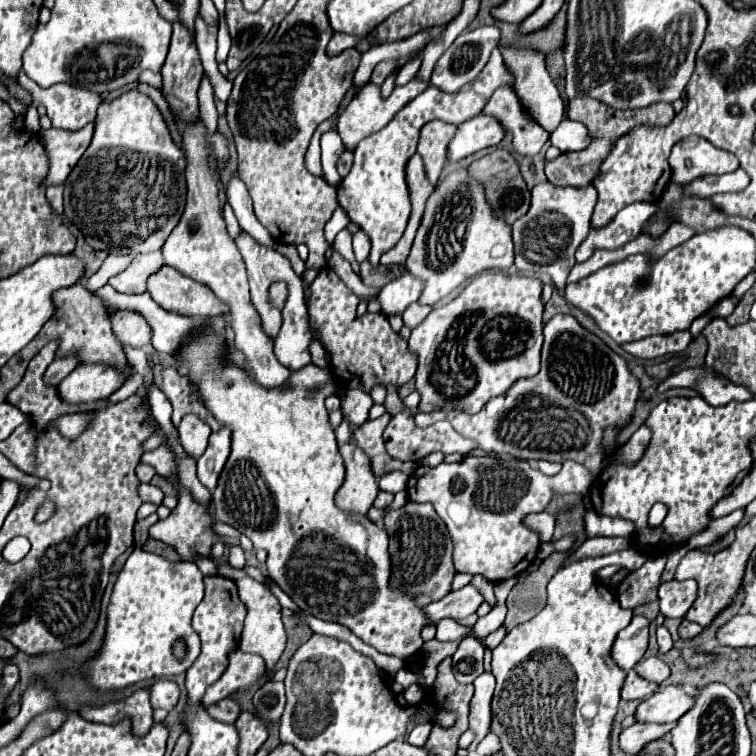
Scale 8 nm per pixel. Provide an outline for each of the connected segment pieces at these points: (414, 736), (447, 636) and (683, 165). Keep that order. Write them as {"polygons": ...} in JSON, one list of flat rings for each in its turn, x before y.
{"polygons":[[[427,722,427,724,421,724,421,726,415,726,415,728,409,732,409,736,407,736,409,744,413,744,413,746,423,746,423,744,425,744,425,738,429,736,429,730,431,730,431,724,429,724,429,722]],[[445,618,445,620,439,620,437,622,437,640,441,642,455,642,455,640,461,640,465,638,473,628,471,626,461,626,459,622,453,622,451,618]],[[690,136,675,145,671,154,673,180,691,182,703,174,725,174,737,170,737,158,731,152,713,146,705,138]]]}

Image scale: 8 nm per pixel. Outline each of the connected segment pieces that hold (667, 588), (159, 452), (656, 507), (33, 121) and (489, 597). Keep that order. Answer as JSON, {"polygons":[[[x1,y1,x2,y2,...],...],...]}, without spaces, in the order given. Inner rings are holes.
{"polygons":[[[669,580,659,586,659,604,661,614,669,618,683,618,689,606,697,598,695,580]],[[157,448,157,450,151,450,151,452,145,452,141,456,141,462,143,464,151,464,157,474,161,476,175,476,175,458,173,458,173,452,171,448]],[[656,503,653,505,649,512,649,525,657,526,667,514,667,507,662,503]],[[29,106,24,119,26,130,29,130,34,134,38,133,40,130,39,118,40,116,37,108,34,106]],[[478,574,474,575,470,584,476,587,481,592,485,601,489,602,492,607,495,605,496,598,493,591,493,582,487,580,484,576]]]}

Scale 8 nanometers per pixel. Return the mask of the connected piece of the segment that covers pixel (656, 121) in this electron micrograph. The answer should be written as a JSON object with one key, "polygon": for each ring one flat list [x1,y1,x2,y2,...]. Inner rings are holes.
{"polygon":[[575,98,575,100,571,100,571,106,569,106,569,118,579,120,589,128,591,144,581,152,561,154,557,160,547,162,545,174,553,186,589,186,595,180,599,166,605,162,605,158,611,154,615,142,623,134,631,132,635,126,665,126,673,120,673,116,675,116,673,106,665,104,665,102,661,102,657,106,647,106,645,110,615,112,615,110,609,110,609,106,605,106,603,102,597,102,593,98]]}

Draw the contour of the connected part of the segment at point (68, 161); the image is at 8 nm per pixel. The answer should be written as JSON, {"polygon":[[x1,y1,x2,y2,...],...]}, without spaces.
{"polygon":[[87,124,85,128,75,132,55,128,39,132,39,140,43,142,45,154,49,158,49,172,41,182,43,188,65,182,65,178,69,176,81,154,87,150,91,136,93,136,93,124]]}

